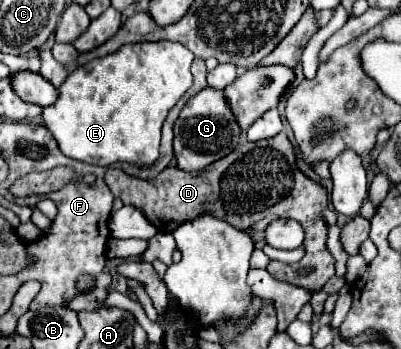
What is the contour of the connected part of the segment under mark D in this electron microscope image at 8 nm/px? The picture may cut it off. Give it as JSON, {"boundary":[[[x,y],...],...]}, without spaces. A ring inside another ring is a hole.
{"boundary":[[[285,132],[269,140],[239,144],[231,154],[213,162],[201,172],[183,172],[179,168],[169,166],[161,174],[157,174],[155,180],[147,182],[141,178],[127,176],[117,168],[107,168],[103,180],[115,198],[121,198],[123,204],[139,208],[159,232],[173,232],[179,224],[193,220],[205,212],[215,218],[227,220],[231,226],[241,230],[249,230],[251,224],[265,218],[267,214],[297,220],[305,232],[303,241],[305,256],[295,264],[269,260],[267,264],[269,274],[281,282],[307,288],[309,292],[321,290],[323,284],[331,276],[335,276],[335,260],[325,246],[327,224],[321,216],[321,212],[329,204],[327,188],[311,180],[297,168],[293,144],[289,142]],[[243,200],[245,200],[245,214],[243,214]],[[269,200],[277,200],[277,202],[269,206],[265,204]],[[303,266],[311,266],[313,272],[307,276],[297,274],[297,270]]]}

